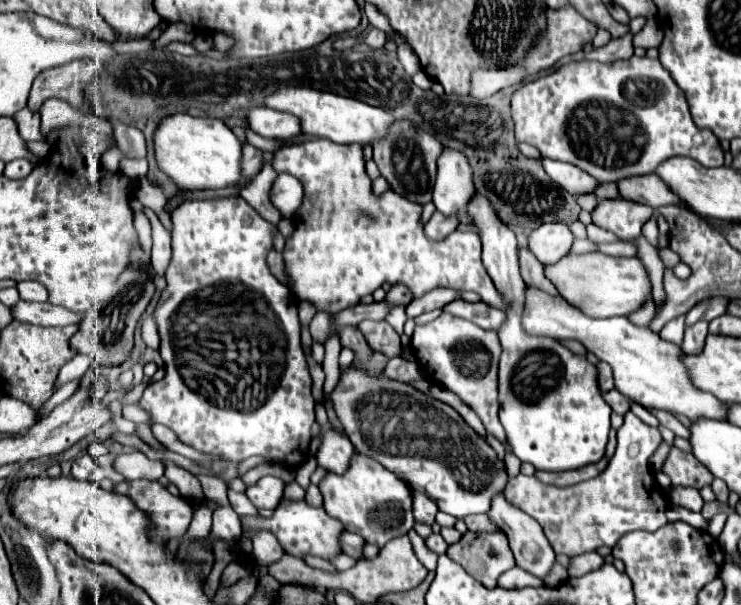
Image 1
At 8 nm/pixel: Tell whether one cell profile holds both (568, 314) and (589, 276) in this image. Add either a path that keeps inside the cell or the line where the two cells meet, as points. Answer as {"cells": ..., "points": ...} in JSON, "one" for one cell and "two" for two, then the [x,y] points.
{"cells":"two","points":[[560,295],[565,300],[568,300],[569,304],[580,308],[587,316],[592,316],[593,318],[628,317]]}

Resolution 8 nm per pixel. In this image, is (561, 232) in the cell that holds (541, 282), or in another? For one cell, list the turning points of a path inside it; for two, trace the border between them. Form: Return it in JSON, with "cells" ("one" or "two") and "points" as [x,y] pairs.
{"cells":"two","points":[[524,245],[528,247],[530,253],[532,253],[532,255],[535,255],[535,258],[539,260],[539,262],[541,262],[543,266],[545,266]]}

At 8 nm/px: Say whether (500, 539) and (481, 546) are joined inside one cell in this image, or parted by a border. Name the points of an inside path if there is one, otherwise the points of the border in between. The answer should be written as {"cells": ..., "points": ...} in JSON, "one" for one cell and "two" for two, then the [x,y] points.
{"cells":"one","points":[[492,538]]}

